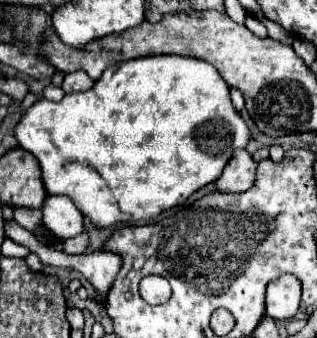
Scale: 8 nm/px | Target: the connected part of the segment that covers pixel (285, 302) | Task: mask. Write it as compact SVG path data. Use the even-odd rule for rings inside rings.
M295 276L277 278L267 286L267 316L273 320L289 320L297 314L301 302L301 286Z

